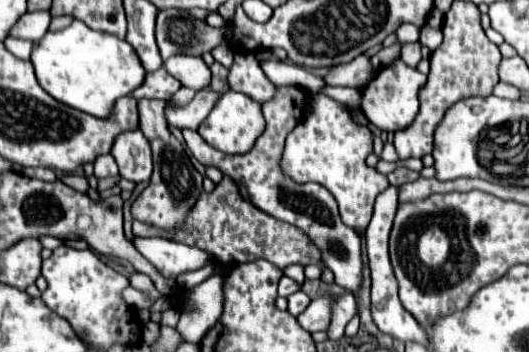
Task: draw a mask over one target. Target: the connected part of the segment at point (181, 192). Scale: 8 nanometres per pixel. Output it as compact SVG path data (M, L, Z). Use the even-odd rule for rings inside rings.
M140 99L138 111L140 111L140 129L144 137L150 143L152 149L152 161L154 161L154 173L148 183L148 187L140 193L140 197L132 203L132 219L142 221L150 227L162 229L162 231L180 231L184 229L186 217L190 209L196 205L196 199L200 197L202 189L202 175L194 169L190 163L182 143L170 133L166 117L164 117L164 101L156 99Z

